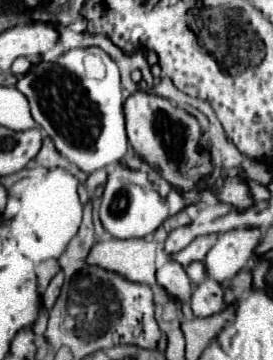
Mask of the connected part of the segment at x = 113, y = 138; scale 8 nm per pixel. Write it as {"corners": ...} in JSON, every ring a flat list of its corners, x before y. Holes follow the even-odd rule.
{"corners":[[71,49,63,53,55,63,43,61,19,79,17,89,27,97,33,119,43,127,43,133,51,137,57,151,75,163,81,171,93,173,107,165,119,163,127,153,129,141,125,133,125,99,121,93,119,67,103,49],[97,139,99,145,95,145]]}

